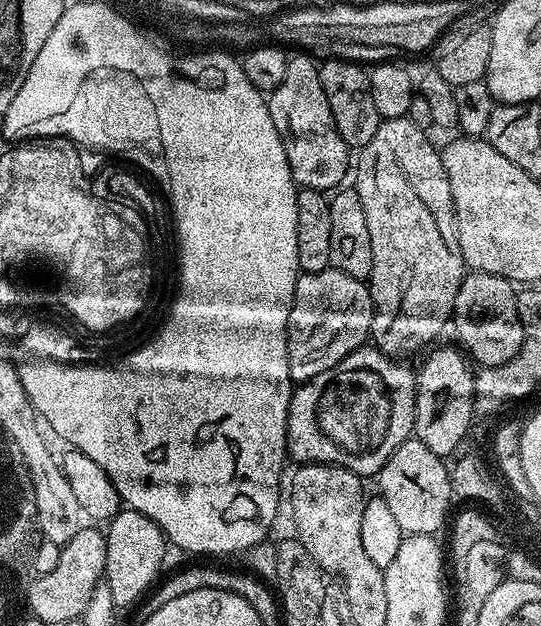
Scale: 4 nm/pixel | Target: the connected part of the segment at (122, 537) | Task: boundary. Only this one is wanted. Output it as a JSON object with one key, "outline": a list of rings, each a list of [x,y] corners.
{"outline":[[[123,507],[105,525],[106,568],[104,583],[112,590],[112,602],[115,609],[129,609],[137,605],[155,587],[162,568],[162,559],[166,556],[168,541],[166,535],[144,514]]]}

